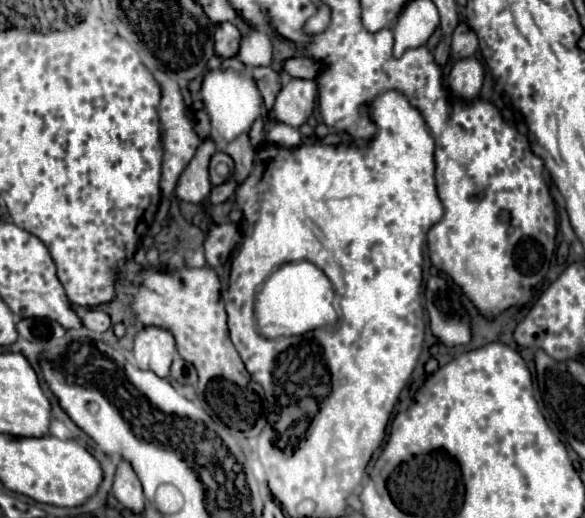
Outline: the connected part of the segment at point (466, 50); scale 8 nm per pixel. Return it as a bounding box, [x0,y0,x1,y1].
[450,24,478,60]

